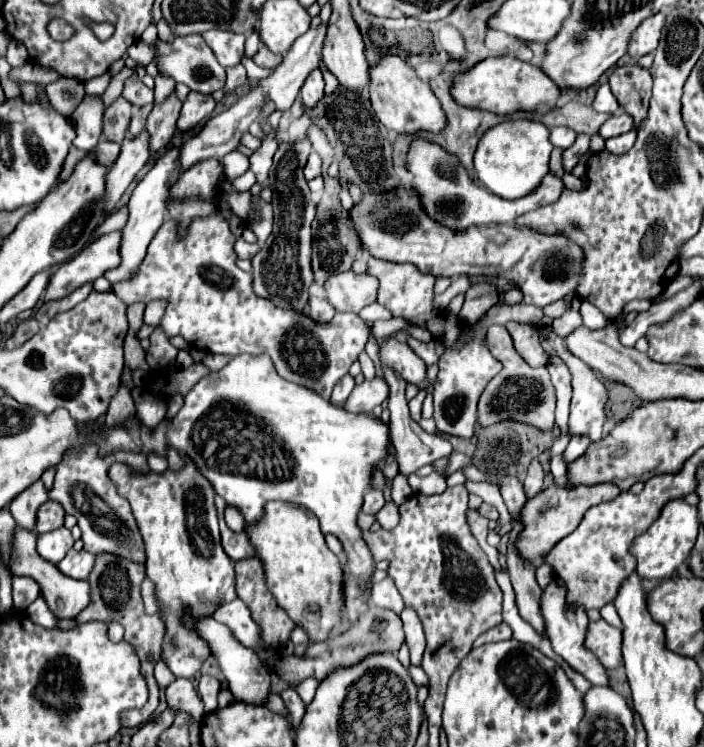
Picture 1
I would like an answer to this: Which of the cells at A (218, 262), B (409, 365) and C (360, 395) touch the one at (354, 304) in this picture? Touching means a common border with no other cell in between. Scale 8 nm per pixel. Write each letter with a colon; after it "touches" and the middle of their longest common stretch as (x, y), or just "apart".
A: touches (347, 312)
B: apart
C: apart

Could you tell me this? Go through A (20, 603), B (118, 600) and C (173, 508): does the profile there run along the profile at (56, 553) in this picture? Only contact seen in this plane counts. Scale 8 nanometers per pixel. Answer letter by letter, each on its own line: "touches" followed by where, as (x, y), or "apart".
A: apart
B: apart
C: apart

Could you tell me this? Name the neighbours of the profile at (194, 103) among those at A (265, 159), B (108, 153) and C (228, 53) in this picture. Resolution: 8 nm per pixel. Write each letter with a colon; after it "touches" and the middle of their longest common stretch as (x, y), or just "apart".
A: apart
B: apart
C: apart

